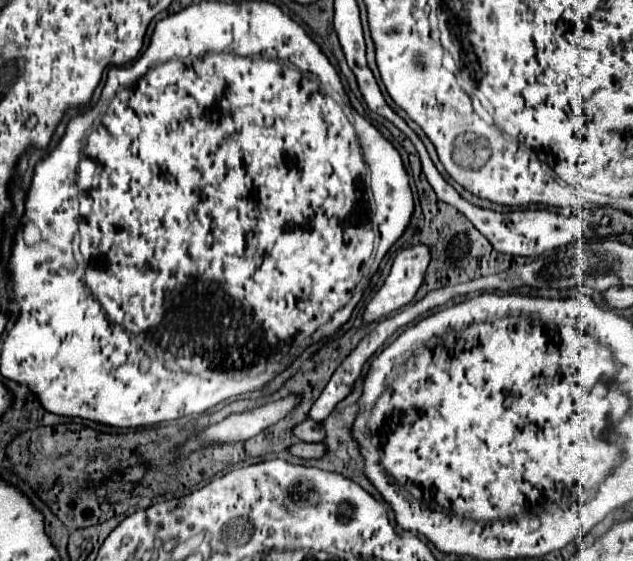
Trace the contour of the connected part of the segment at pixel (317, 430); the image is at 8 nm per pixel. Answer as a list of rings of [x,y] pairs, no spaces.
[[[305,419],[303,423],[299,423],[293,433],[297,435],[297,439],[301,441],[311,441],[311,443],[317,443],[317,441],[323,441],[325,439],[325,431],[321,427],[321,423],[313,421],[313,419]]]

